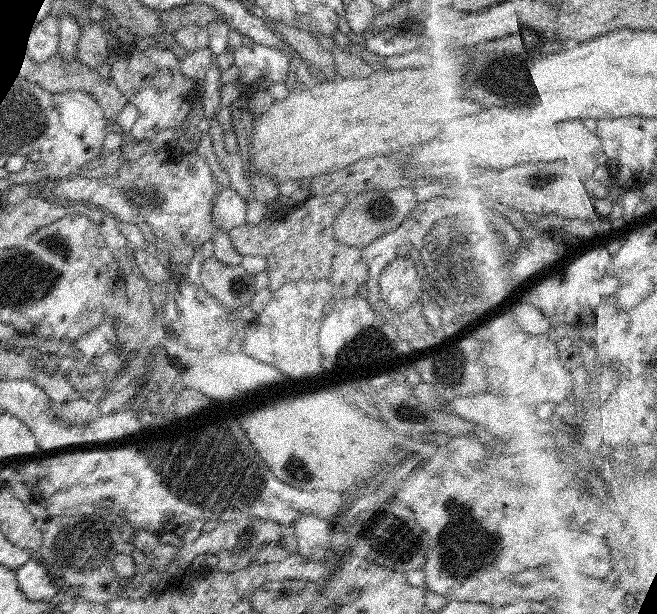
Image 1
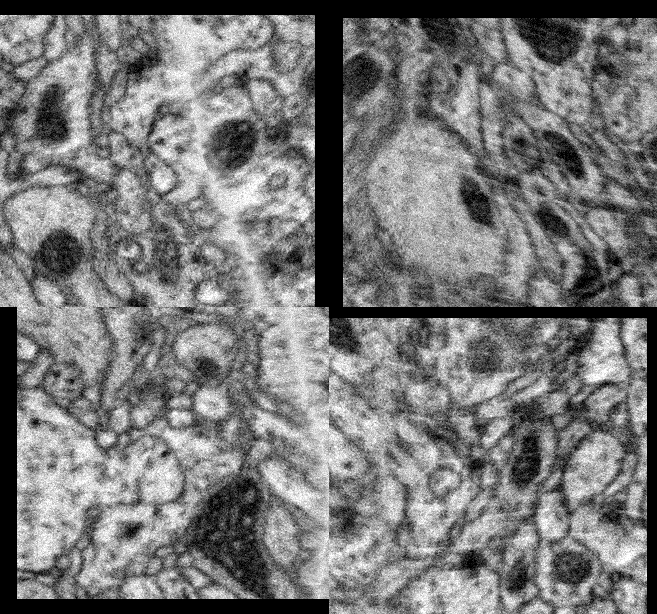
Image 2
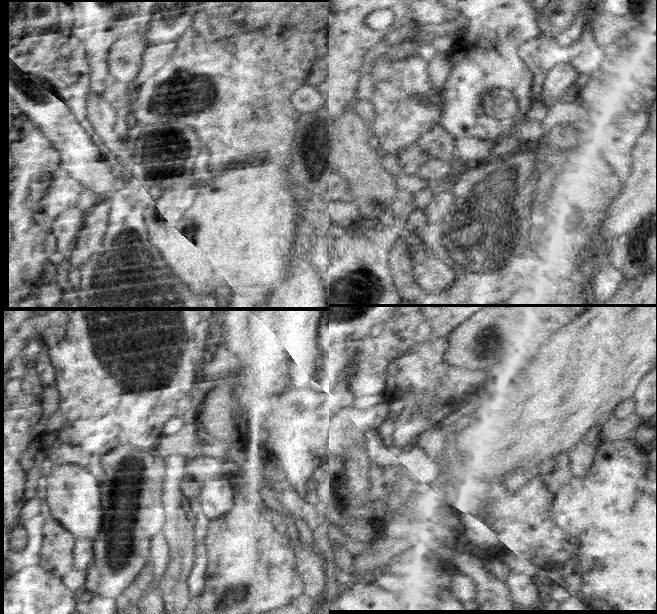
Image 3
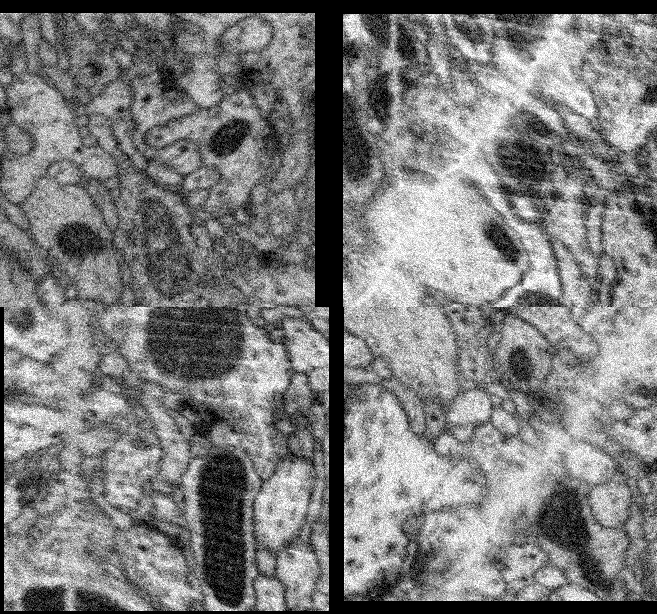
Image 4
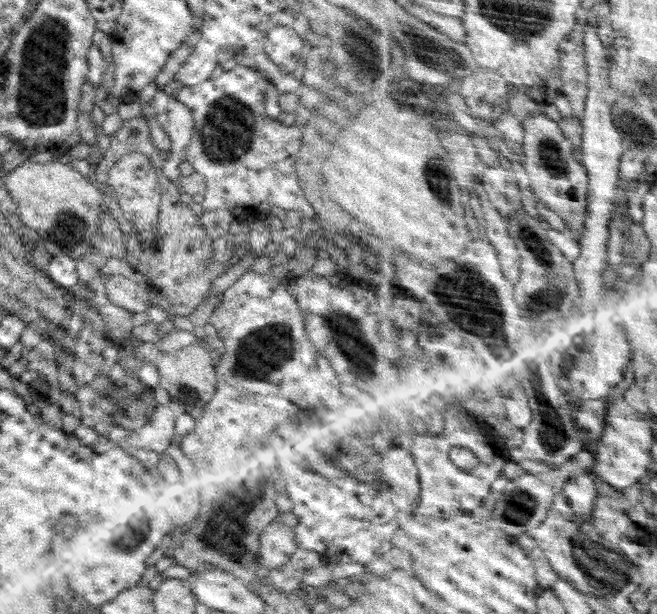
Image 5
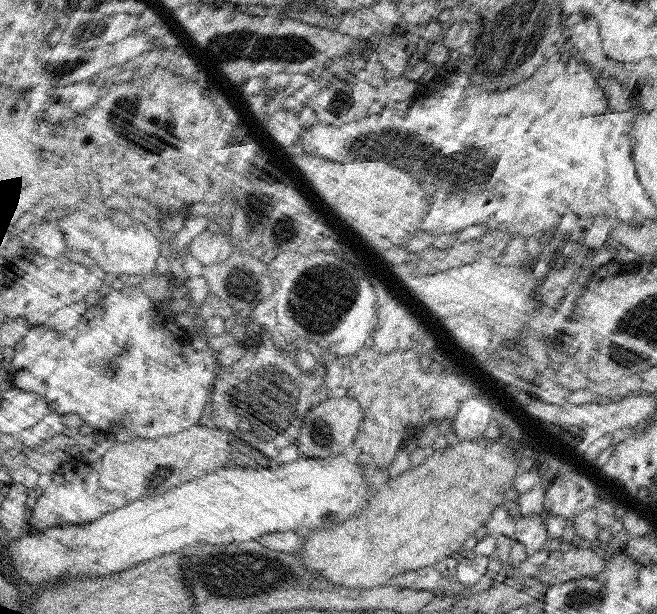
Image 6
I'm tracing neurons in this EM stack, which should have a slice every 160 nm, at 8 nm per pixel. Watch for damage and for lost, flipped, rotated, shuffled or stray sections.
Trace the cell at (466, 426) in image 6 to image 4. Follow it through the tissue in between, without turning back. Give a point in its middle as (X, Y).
(586, 463)

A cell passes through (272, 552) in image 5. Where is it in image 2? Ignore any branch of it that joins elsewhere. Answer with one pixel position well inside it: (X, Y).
(281, 542)

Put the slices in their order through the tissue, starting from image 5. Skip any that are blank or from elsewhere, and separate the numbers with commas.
5, 2, 4, 3, 1, 6

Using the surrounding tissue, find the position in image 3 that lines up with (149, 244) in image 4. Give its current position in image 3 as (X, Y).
(504, 214)

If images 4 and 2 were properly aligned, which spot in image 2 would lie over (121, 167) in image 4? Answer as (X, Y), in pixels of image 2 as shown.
(128, 176)

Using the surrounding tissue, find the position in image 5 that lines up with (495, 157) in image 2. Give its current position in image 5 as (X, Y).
(470, 159)

